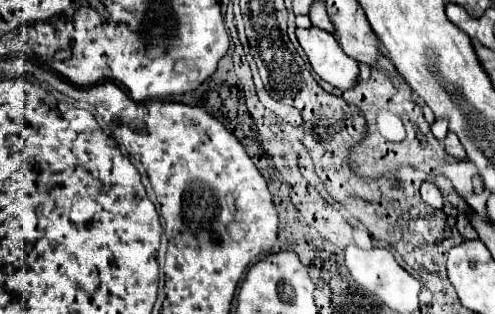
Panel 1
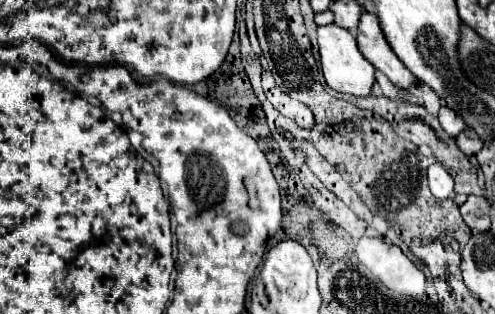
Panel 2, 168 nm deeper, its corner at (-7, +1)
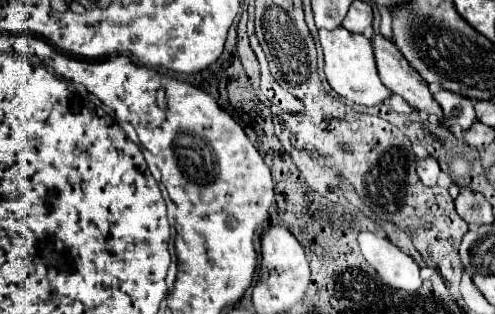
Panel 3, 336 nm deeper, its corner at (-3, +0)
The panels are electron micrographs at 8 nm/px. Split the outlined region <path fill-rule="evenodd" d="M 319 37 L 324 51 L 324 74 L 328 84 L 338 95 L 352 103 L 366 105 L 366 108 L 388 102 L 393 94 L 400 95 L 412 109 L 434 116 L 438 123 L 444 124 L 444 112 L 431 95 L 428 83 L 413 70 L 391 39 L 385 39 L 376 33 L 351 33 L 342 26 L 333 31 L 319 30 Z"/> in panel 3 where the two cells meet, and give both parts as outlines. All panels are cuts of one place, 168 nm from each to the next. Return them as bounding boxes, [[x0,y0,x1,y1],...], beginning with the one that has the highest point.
[[319,27,392,108],[370,33,444,124]]

